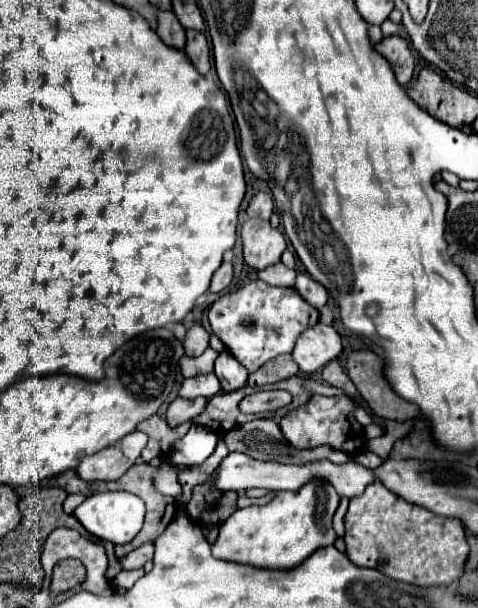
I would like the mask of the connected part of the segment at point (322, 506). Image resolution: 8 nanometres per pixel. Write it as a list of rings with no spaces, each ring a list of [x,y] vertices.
[[[313,479],[305,483],[299,491],[277,491],[275,497],[267,505],[251,505],[245,509],[237,509],[225,523],[219,527],[219,537],[213,545],[213,557],[235,561],[235,563],[247,563],[257,565],[265,569],[289,569],[293,565],[299,565],[305,561],[315,549],[333,545],[337,539],[331,519],[339,505],[339,495],[333,489],[333,485],[325,483],[325,479]]]

